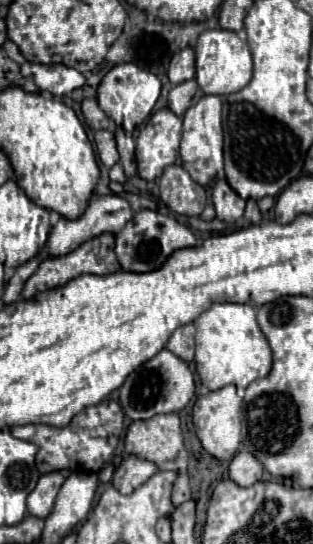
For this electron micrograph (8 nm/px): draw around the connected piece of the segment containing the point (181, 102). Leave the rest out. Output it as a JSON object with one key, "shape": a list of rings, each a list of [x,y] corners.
{"shape":[[[186,80],[178,86],[174,86],[170,90],[170,96],[168,96],[168,106],[170,110],[176,114],[176,116],[184,116],[184,112],[194,106],[200,98],[202,98],[202,90],[198,88],[196,80]]]}

